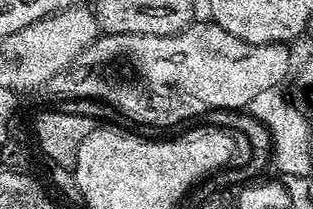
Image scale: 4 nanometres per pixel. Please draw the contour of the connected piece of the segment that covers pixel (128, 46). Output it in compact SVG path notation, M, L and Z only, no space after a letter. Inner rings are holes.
M206 20L206 22L194 21L186 30L180 30L177 34L168 34L167 36L102 33L73 61L69 69L59 72L47 83L47 90L50 90L53 94L62 94L65 98L102 98L103 101L110 102L123 117L130 118L131 121L138 122L141 126L158 126L158 128L167 126L180 127L182 125L181 122L187 121L188 118L193 118L193 120L200 119L201 115L208 110L241 110L242 108L247 108L251 104L251 100L255 100L255 95L258 92L263 92L272 86L280 87L282 85L281 81L289 74L289 49L288 45L280 42L275 44L247 44L247 40L239 40L239 36L231 36L231 32L219 28L216 22L212 20ZM117 62L129 73L126 78L117 71Z

